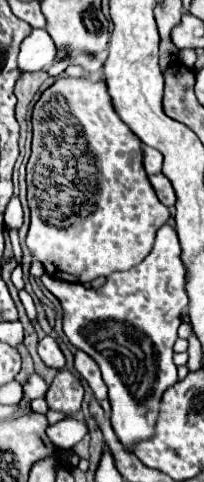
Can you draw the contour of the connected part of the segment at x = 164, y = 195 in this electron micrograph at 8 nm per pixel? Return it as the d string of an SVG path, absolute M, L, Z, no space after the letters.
M163 174L149 176L149 182L151 182L151 186L153 186L153 190L155 190L155 194L157 194L161 204L165 204L165 206L173 206L175 204L175 192L171 188L171 182Z

